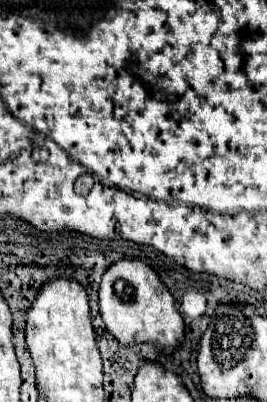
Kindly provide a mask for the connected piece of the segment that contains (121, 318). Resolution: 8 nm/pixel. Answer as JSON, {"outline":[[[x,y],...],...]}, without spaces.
{"outline":[[[118,260],[102,276],[100,282],[100,314],[106,330],[120,344],[154,342],[156,346],[172,352],[184,338],[184,320],[176,308],[174,296],[160,280],[158,272],[142,260]]]}

